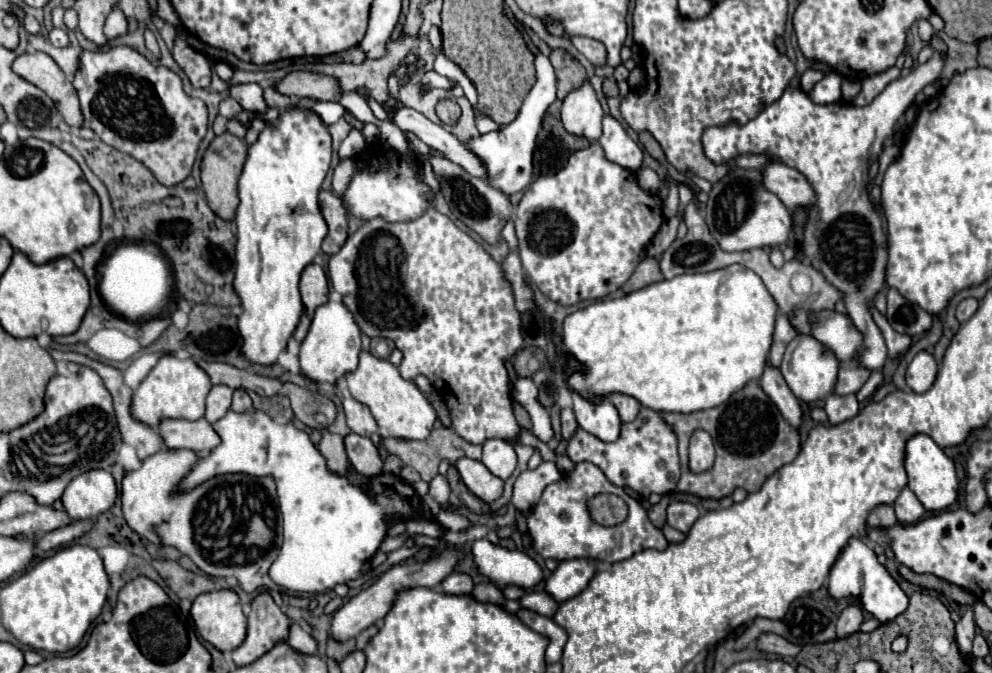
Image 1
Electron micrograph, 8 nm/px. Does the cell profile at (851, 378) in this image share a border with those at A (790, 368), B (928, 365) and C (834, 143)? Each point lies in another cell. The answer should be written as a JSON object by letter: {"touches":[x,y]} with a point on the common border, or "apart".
{"A":{"touches":[837,378]},"B":"apart","C":{"touches":[864,367]}}

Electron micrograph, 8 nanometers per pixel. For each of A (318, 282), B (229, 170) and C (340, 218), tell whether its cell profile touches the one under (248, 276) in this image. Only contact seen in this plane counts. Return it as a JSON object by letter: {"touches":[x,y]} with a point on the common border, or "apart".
{"A":{"touches":[300,295]},"B":{"touches":[237,183]},"C":{"touches":[323,219]}}

